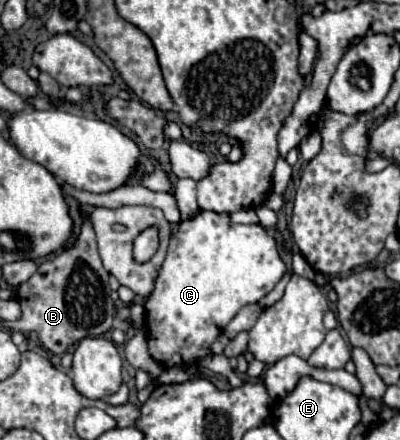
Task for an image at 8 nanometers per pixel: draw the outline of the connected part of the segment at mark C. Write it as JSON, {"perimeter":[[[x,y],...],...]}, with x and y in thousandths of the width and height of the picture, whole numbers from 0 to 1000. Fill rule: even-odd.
{"perimeter":[[[500,482],[480,500],[450,505],[385,664],[360,691],[375,809],[410,836],[470,841],[530,800],[530,777],[595,705],[610,691],[650,686],[710,618],[690,545],[650,509],[580,514],[565,486],[540,482]]]}

